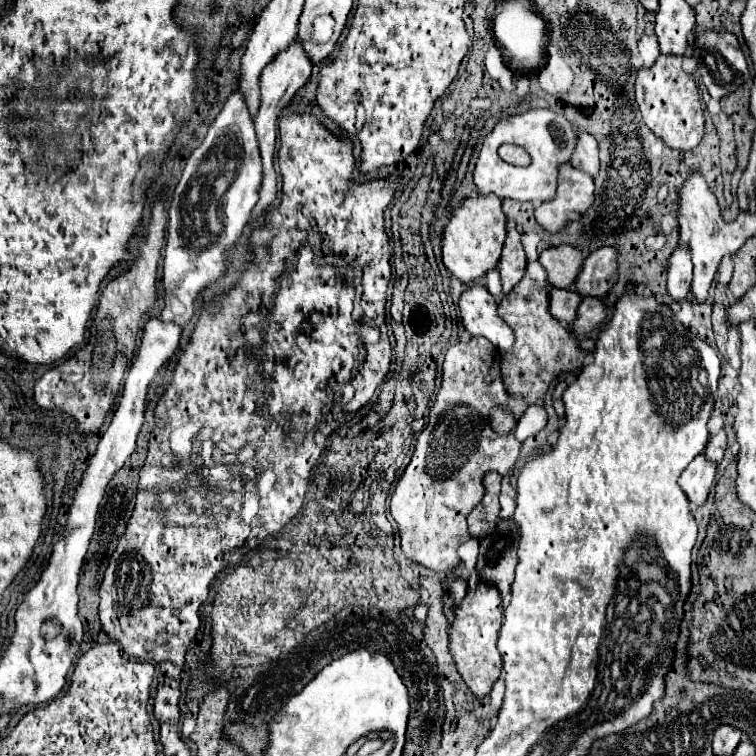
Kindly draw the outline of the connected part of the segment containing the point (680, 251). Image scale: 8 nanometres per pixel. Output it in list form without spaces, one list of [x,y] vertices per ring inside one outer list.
[[[678,241],[676,249],[670,255],[670,269],[668,269],[668,291],[674,301],[684,303],[686,293],[692,281],[692,261],[688,245]]]

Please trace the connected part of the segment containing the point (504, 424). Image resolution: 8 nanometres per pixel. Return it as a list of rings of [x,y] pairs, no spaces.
[[[494,409],[492,411],[492,425],[494,425],[496,431],[506,435],[506,431],[510,431],[514,427],[514,423],[516,423],[514,417],[506,415],[506,411],[502,411],[502,409]]]

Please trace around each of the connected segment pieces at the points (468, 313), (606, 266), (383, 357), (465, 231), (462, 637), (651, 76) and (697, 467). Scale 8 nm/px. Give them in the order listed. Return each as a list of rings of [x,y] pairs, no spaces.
[[[474,283],[460,295],[460,319],[470,335],[482,335],[494,343],[498,351],[510,351],[514,345],[514,333],[498,319],[498,303],[484,285]]]
[[[602,247],[584,259],[582,269],[576,277],[576,291],[582,297],[604,297],[608,293],[618,277],[616,255],[618,253],[614,253],[612,247]]]
[[[384,327],[384,331],[380,331],[380,341],[376,345],[366,345],[366,359],[362,361],[360,373],[352,379],[355,393],[346,405],[348,413],[356,413],[360,407],[364,407],[368,403],[368,399],[374,395],[376,387],[388,375],[390,357],[392,357],[392,347],[390,347],[386,327]]]
[[[488,193],[466,197],[456,209],[452,209],[450,223],[444,227],[442,237],[442,261],[462,283],[470,283],[498,265],[498,255],[506,239],[506,215],[500,205],[502,201],[494,193]]]
[[[478,581],[476,587],[468,589],[464,599],[456,605],[454,619],[448,627],[450,655],[456,661],[458,673],[462,675],[464,683],[472,689],[472,693],[480,699],[490,693],[494,681],[500,677],[502,659],[500,659],[496,641],[502,625],[502,611],[504,611],[504,605],[502,605],[500,591],[490,583]]]
[[[660,53],[652,67],[642,67],[636,77],[636,103],[646,127],[678,151],[696,149],[704,135],[700,93],[692,75],[684,73],[680,55]]]
[[[696,455],[692,463],[678,477],[680,489],[686,493],[692,505],[702,505],[710,493],[716,475],[716,463],[708,461],[704,455]]]

